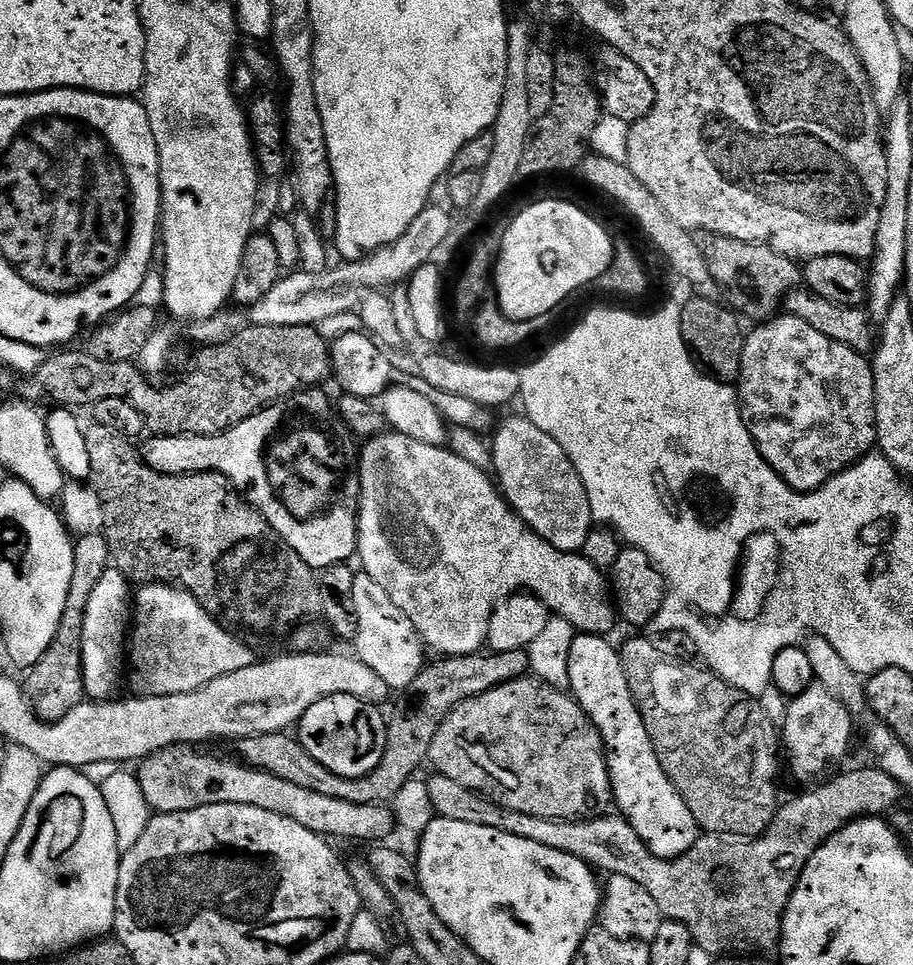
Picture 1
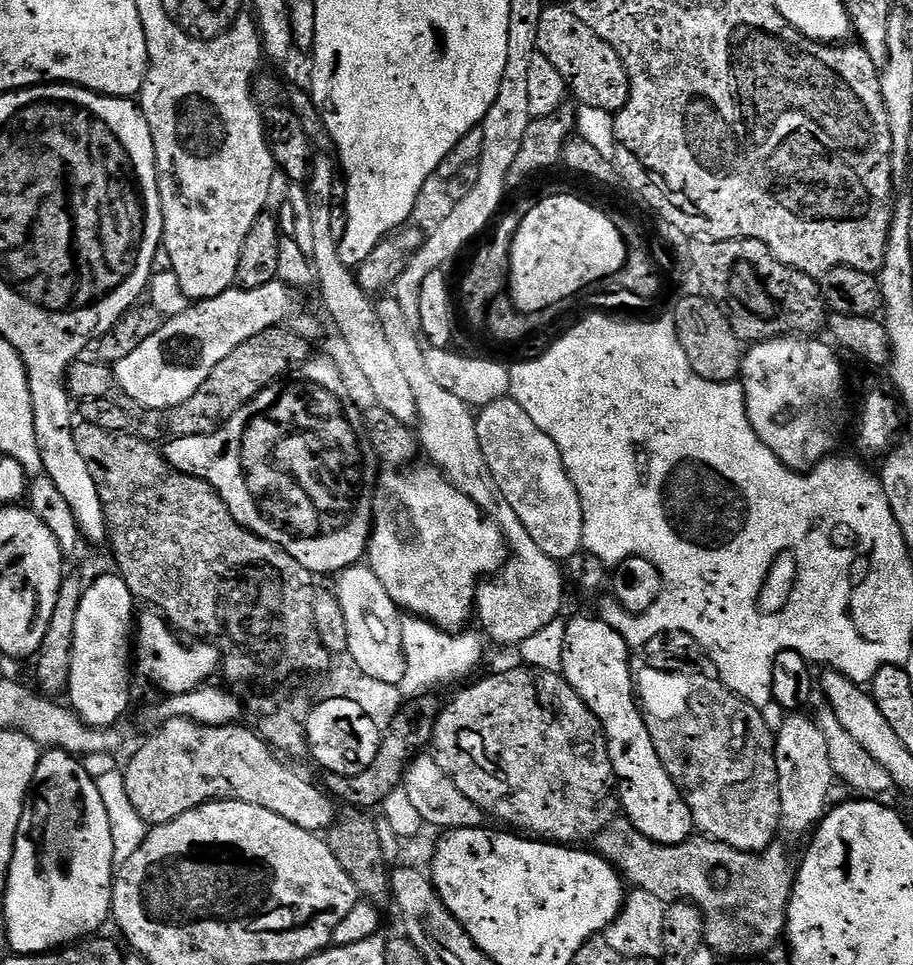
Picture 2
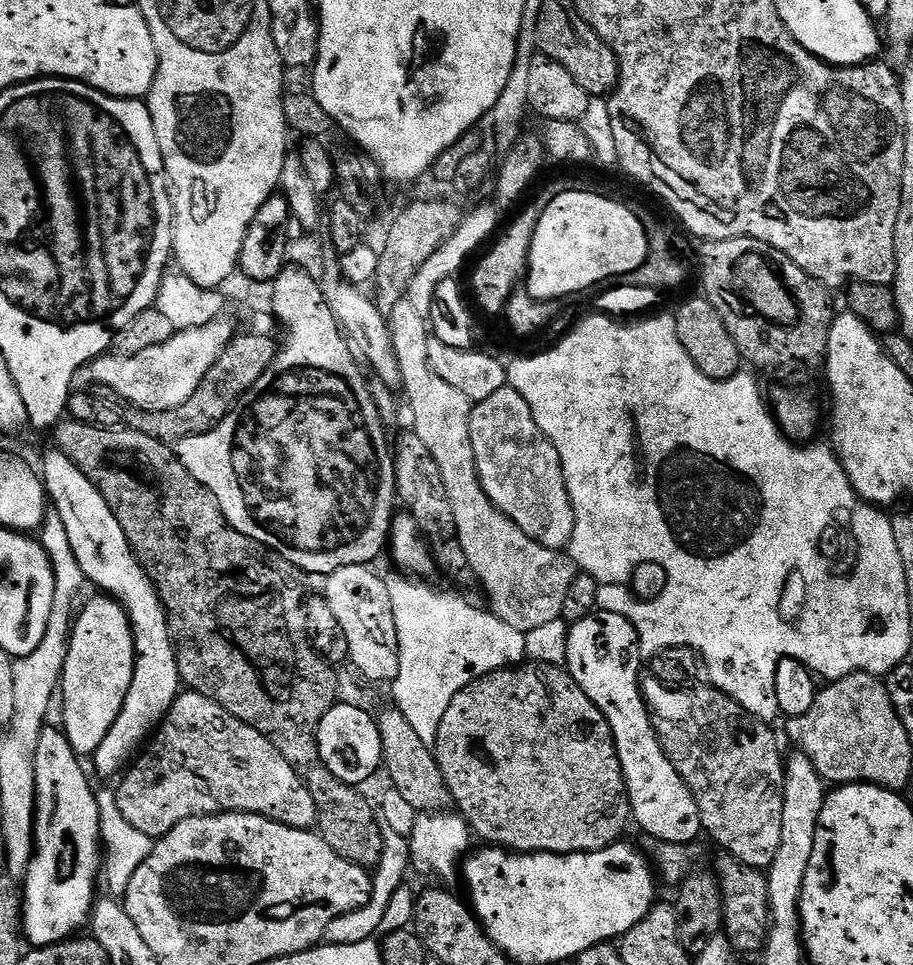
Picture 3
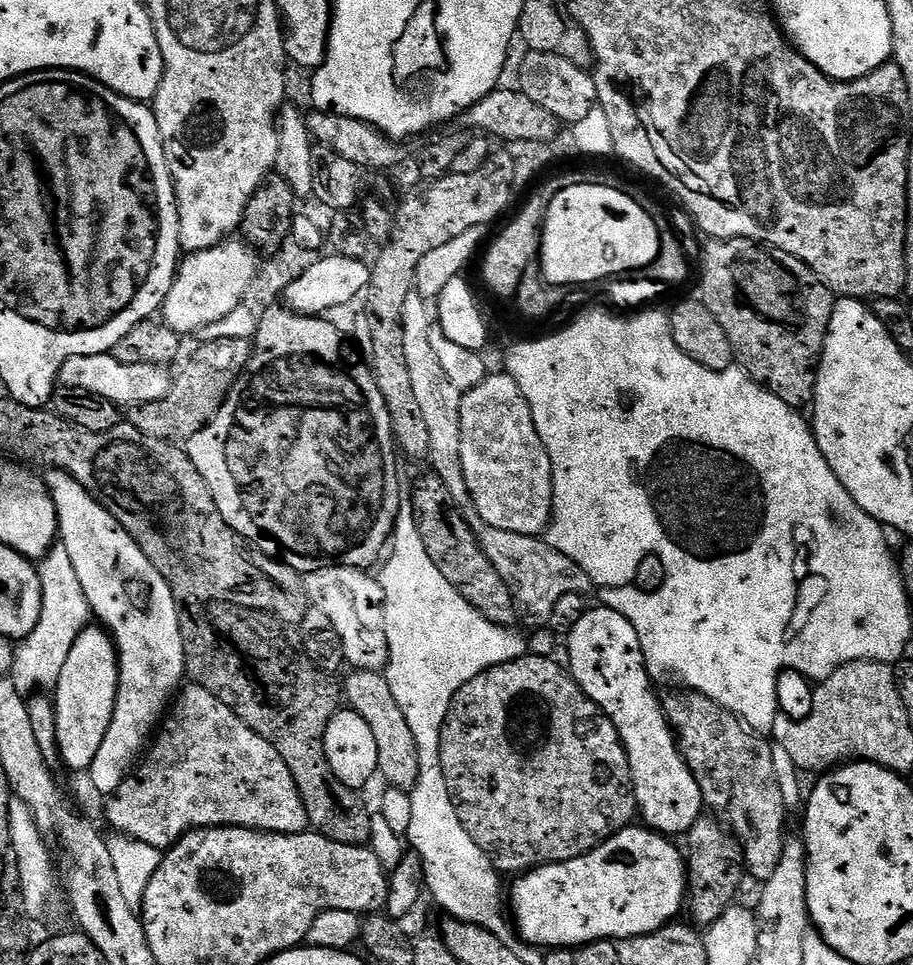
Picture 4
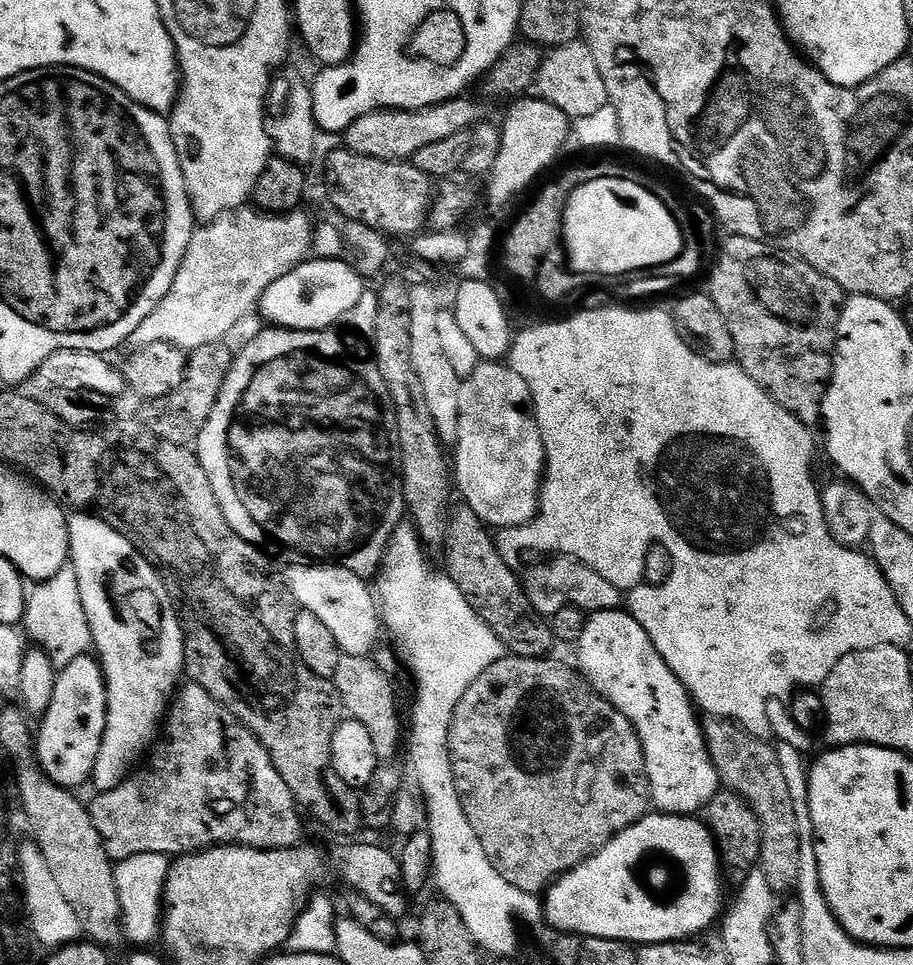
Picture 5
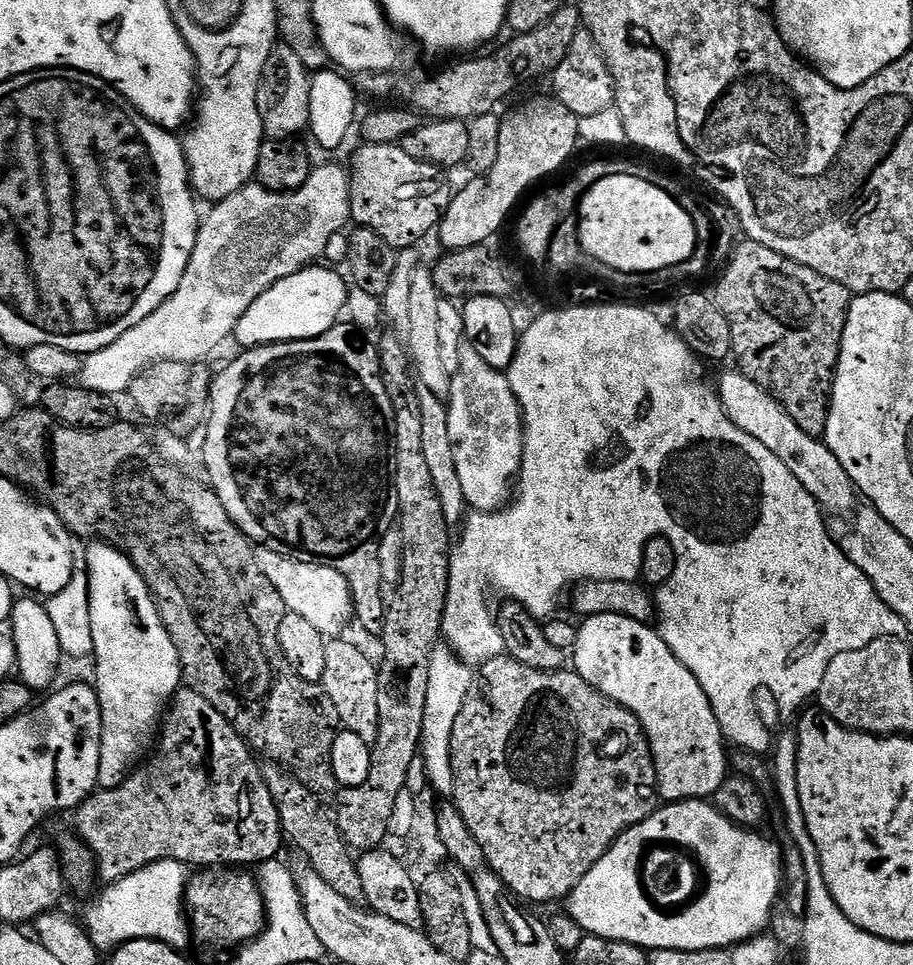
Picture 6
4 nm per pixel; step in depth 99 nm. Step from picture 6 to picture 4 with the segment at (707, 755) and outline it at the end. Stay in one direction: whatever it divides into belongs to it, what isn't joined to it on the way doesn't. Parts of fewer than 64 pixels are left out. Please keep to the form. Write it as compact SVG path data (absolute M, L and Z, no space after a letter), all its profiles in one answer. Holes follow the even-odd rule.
M592 606L567 634L566 641L569 664L567 667L570 669L572 679L596 703L601 712L610 718L610 722L614 722L620 741L624 743L632 771L632 790L636 793L639 819L661 836L683 837L705 811L704 795L694 774L680 756L680 746L676 743L676 737L664 716L661 697L659 695L656 697L656 692L652 689L653 677L644 665L642 646L638 642L638 630L634 630L634 626L630 626L630 622L622 618L622 614L603 606L597 608Z

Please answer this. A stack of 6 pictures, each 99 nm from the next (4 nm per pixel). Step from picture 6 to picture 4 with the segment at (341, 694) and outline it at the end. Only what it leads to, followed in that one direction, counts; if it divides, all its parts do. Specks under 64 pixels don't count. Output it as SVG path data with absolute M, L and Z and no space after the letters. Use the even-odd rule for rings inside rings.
M359 670L349 673L342 683L342 696L347 707L360 715L362 722L370 726L370 734L374 734L374 743L378 746L378 772L384 775L384 784L405 790L415 788L420 773L418 752L410 726L406 726L406 718L402 718L402 710L398 710L398 702L394 702L394 694L390 694L387 675Z

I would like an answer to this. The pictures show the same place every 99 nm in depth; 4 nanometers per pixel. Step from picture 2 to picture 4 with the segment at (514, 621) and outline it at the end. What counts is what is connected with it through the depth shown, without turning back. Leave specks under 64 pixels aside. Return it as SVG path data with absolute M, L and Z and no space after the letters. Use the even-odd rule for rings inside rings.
M419 298L409 299L406 310L402 314L404 323L404 341L406 342L406 366L410 366L410 383L414 386L414 398L418 398L418 406L422 406L422 415L430 433L430 465L431 471L442 482L446 482L446 490L454 498L457 508L464 515L464 521L472 527L476 541L482 546L486 558L498 570L502 582L510 590L512 600L521 613L533 616L536 620L547 621L560 599L568 594L583 597L593 591L592 579L570 559L567 551L551 548L543 544L543 539L535 536L523 536L506 530L498 530L486 522L476 512L468 493L466 480L462 474L462 434L460 433L460 398L461 393L450 378L446 378L446 370L442 370L442 362L434 354L434 346L430 346L430 329L434 320L428 317L429 305Z

